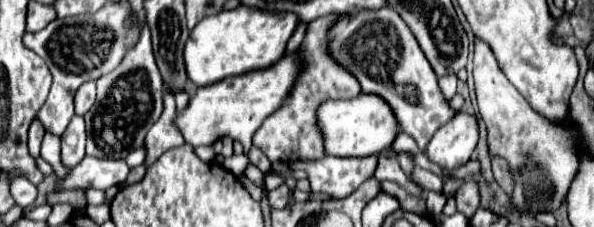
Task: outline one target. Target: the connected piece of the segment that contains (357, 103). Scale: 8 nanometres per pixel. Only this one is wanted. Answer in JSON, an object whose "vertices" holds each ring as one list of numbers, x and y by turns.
{"vertices":[[357,95,349,101,325,101,317,109,317,127,325,141,325,153,333,157,369,157,387,149,397,131,397,119,391,107,377,95]]}

